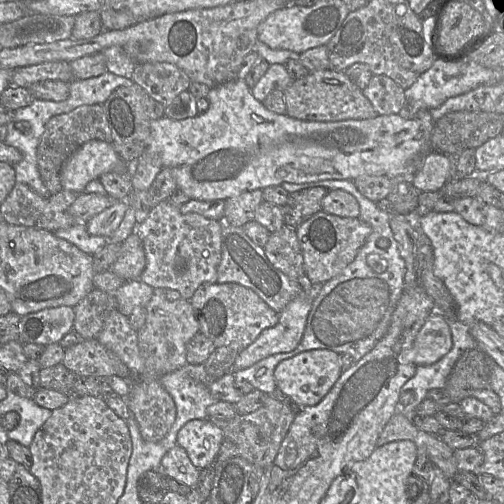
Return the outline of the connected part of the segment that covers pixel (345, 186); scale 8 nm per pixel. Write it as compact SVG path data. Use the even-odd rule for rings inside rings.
M321 180L316 182L294 184L284 182L281 186L289 193L313 187L324 187L328 191L344 190L353 195L360 207L359 219L372 228L372 232L359 249L355 259L336 277L322 284L315 297L307 317L307 323L301 342L291 352L274 354L255 363L249 368L236 371L235 381L248 381L256 390L272 395L276 389L274 371L283 360L315 349L327 349L340 354L349 354L356 363L370 352L377 342L386 334L392 314L404 290L405 262L398 250L398 243L391 230L388 213L383 212L377 204L364 197L351 180ZM386 238L389 246L380 249L377 240ZM377 254L387 261L387 268L382 273L374 272L367 264L367 256Z

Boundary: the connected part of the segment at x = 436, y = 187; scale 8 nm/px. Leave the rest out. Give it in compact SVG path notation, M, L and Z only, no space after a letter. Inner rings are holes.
M429 151L423 156L411 182L419 192L439 191L450 180L450 170L449 156Z

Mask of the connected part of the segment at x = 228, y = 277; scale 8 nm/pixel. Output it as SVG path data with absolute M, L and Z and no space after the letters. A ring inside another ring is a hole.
M223 223L221 248L222 258L217 270L217 283L236 283L251 289L278 314L303 291L303 281L290 279L274 267L264 248L256 245L242 227Z

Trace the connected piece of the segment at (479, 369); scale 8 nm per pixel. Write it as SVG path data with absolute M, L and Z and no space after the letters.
M479 348L465 351L449 374L445 390L454 403L467 397L479 399L494 415L501 413L500 399L490 386L490 357Z

